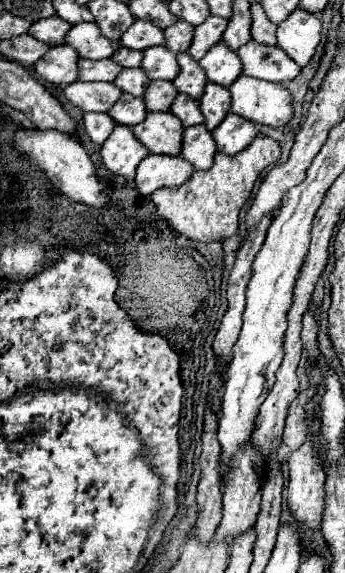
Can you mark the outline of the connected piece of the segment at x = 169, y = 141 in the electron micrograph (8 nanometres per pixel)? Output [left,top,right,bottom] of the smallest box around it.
[134,112,182,156]

